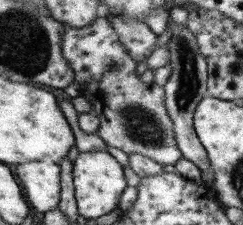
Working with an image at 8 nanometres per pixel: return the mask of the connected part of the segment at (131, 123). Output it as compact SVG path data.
M107 17L98 18L92 26L86 28L68 25L64 27L67 27L63 41L64 59L71 63L75 71L75 81L83 83L84 88L92 93L88 97L94 97L92 112L98 115L101 121L99 136L110 146L117 147L126 154L138 152L150 156L158 163L176 165L183 158L183 151L176 137L176 123L172 122L172 116L167 110L165 89L156 87L154 82L142 82L140 76L136 75L138 62L130 56L116 30L108 23Z

